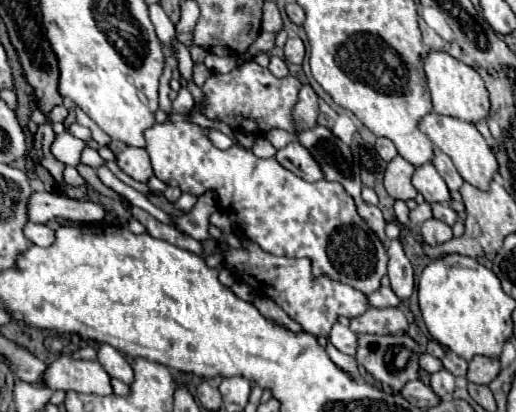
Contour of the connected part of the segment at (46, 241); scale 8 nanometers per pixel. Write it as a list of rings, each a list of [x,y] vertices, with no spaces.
[[[27,222],[25,226],[25,236],[37,244],[37,246],[51,246],[55,242],[55,232],[51,228],[47,228],[45,224],[33,224]]]

